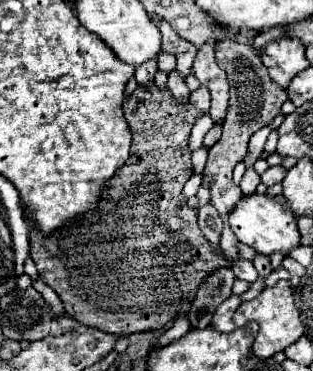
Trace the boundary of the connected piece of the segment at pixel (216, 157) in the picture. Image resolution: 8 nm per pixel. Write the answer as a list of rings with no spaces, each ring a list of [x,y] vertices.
[[[221,41],[215,45],[215,57],[219,67],[227,73],[229,79],[229,107],[227,107],[227,115],[223,121],[223,135],[221,139],[209,149],[209,157],[207,157],[207,165],[203,169],[203,181],[209,183],[209,191],[211,191],[211,203],[217,209],[221,221],[223,221],[223,233],[221,233],[221,249],[223,251],[233,251],[233,245],[237,243],[235,233],[229,227],[229,213],[233,211],[235,203],[239,203],[241,199],[241,189],[231,181],[231,173],[233,167],[243,161],[243,157],[249,151],[249,137],[271,123],[273,115],[277,115],[281,111],[283,101],[287,99],[285,89],[281,89],[279,85],[275,85],[269,75],[267,69],[261,63],[261,57],[257,55],[257,51],[251,45],[241,45],[241,43],[233,43],[233,41]]]

